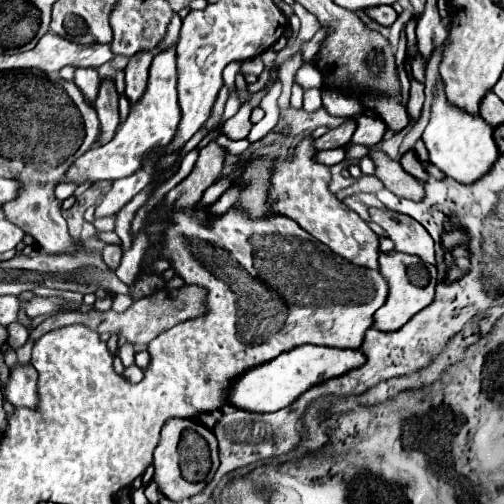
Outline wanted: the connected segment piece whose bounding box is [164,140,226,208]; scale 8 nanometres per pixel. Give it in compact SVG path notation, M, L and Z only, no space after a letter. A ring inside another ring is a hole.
M216 140L204 146L194 164L194 170L174 190L166 194L168 198L164 200L164 206L174 206L174 208L194 206L202 198L204 190L212 186L222 174L224 158L226 158L226 148L222 148Z

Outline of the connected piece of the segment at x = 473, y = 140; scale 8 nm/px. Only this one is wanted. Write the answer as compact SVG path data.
M442 78L434 86L430 120L422 134L422 140L428 148L430 162L458 182L474 182L498 158L498 146L492 138L492 126L488 126L488 122L484 122L484 118L480 118L480 114L468 114L466 110L452 106L444 94Z

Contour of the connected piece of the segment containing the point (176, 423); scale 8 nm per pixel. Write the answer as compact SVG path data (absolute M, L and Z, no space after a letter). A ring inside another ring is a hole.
M170 418L170 420L164 424L164 428L162 428L160 442L158 442L156 450L154 450L154 468L156 468L156 470L154 470L154 480L158 482L158 490L160 490L164 496L168 496L170 500L188 498L188 496L192 496L192 494L196 494L196 492L200 492L200 490L204 488L202 482L190 482L190 480L186 480L186 478L182 476L182 470L180 470L180 462L178 462L178 440L180 440L180 434L182 434L186 428L192 428L192 430L196 430L198 434L202 434L202 436L206 438L206 442L208 442L208 446L210 446L210 454L212 454L210 474L212 474L212 470L216 470L216 466L218 466L218 442L216 442L214 432L208 430L204 424L200 424L200 422L196 422L196 420Z

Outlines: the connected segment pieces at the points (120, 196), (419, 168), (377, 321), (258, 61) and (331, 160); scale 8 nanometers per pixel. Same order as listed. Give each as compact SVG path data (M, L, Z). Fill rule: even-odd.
M150 158L150 162L144 162L144 168L140 172L120 178L120 180L114 180L110 192L104 196L104 200L96 208L94 218L104 218L110 214L116 214L124 204L128 204L150 182L152 164L154 164L154 160Z
M408 150L406 154L402 154L400 164L402 164L402 168L404 168L408 174L412 174L414 178L418 178L418 180L426 180L426 178L428 178L428 174L424 172L422 162L416 158L416 154L414 154L412 150Z
M380 252L378 258L378 272L388 282L388 298L380 310L372 316L376 330L398 330L404 322L408 322L418 310L428 306L434 298L434 284L436 284L436 268L432 264L420 262L414 254L402 252Z
M256 56L256 58L248 60L248 62L242 62L242 68L240 68L240 72L242 72L244 76L248 76L248 74L260 76L260 74L262 74L262 70L264 69L265 65L262 64L262 58L260 58L260 56Z
M346 148L320 150L316 153L316 159L322 164L333 166L344 160L344 150L346 150Z

